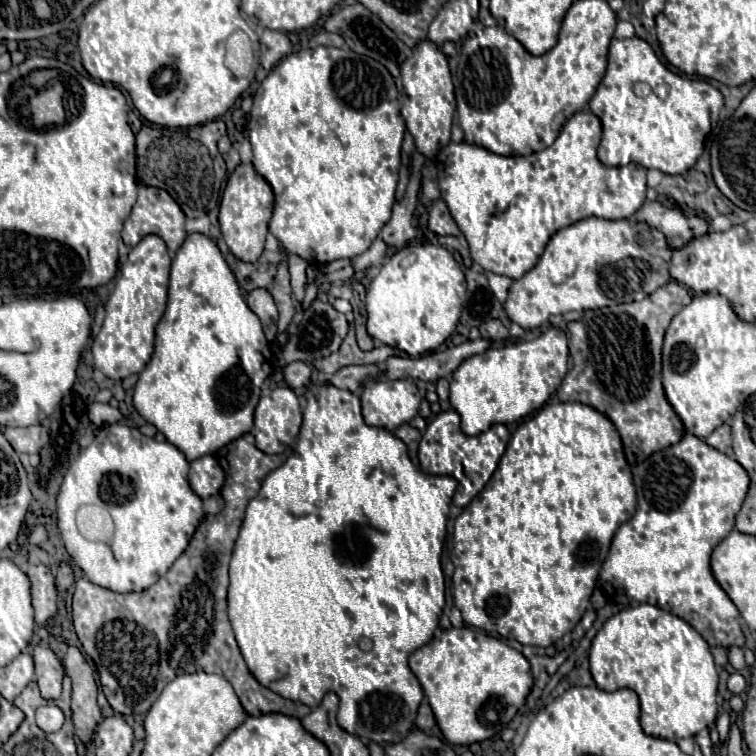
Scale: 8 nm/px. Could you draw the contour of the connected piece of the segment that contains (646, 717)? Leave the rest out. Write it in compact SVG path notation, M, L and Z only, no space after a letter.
M638 604L608 618L592 640L590 672L600 690L630 688L638 694L642 708L640 724L642 730L650 736L658 736L666 740L686 738L698 734L702 728L710 726L716 720L718 672L714 666L714 658L710 654L710 646L688 622L658 606Z

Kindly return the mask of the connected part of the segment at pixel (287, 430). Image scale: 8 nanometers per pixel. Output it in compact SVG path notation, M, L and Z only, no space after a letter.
M282 386L282 388L274 388L268 396L260 398L256 412L254 412L254 428L250 432L256 438L256 446L262 452L280 454L288 446L294 444L294 438L300 432L300 424L302 424L302 408L300 408L298 396L294 394L292 388Z

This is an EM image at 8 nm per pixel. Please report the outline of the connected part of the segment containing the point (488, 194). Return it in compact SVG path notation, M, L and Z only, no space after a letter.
M582 110L564 124L552 146L530 156L498 156L482 146L468 142L450 142L446 148L442 148L436 156L440 194L470 246L472 260L486 272L516 280L522 278L532 266L536 266L554 232L590 216L618 220L636 214L636 210L646 200L646 170L634 162L618 168L604 166L596 158L600 136L600 118L588 110Z

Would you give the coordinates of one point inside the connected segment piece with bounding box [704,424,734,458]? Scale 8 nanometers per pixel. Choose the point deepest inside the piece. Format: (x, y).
(720, 439)

